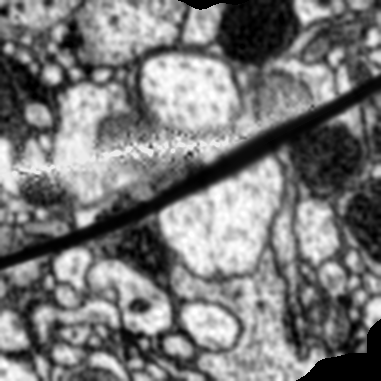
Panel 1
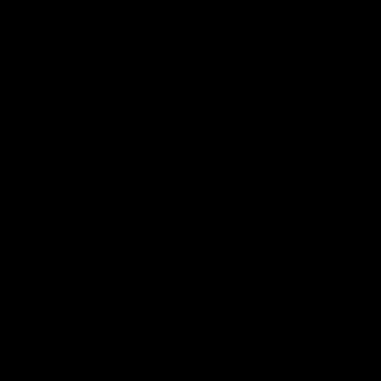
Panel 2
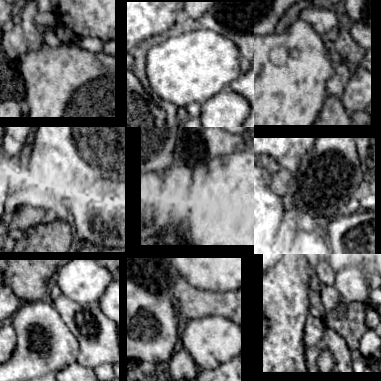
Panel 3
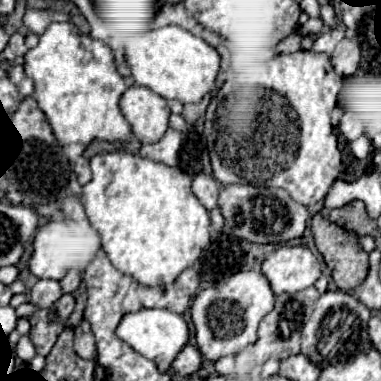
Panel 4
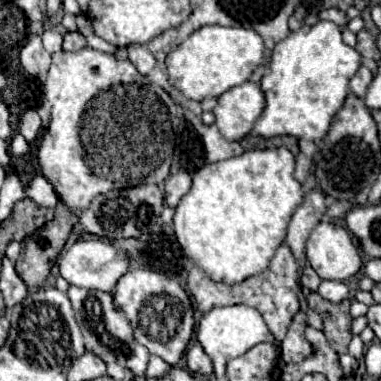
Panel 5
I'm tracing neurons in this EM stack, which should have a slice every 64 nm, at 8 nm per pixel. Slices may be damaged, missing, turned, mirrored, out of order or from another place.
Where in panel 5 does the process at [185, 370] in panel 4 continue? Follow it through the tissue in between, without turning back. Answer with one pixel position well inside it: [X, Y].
[198, 363]

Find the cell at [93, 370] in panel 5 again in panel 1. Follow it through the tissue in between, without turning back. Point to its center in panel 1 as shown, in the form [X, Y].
[63, 353]

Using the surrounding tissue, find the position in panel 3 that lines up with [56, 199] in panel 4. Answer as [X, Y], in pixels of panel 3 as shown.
[310, 209]

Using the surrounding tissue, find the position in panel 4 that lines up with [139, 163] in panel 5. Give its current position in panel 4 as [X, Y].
[241, 163]

